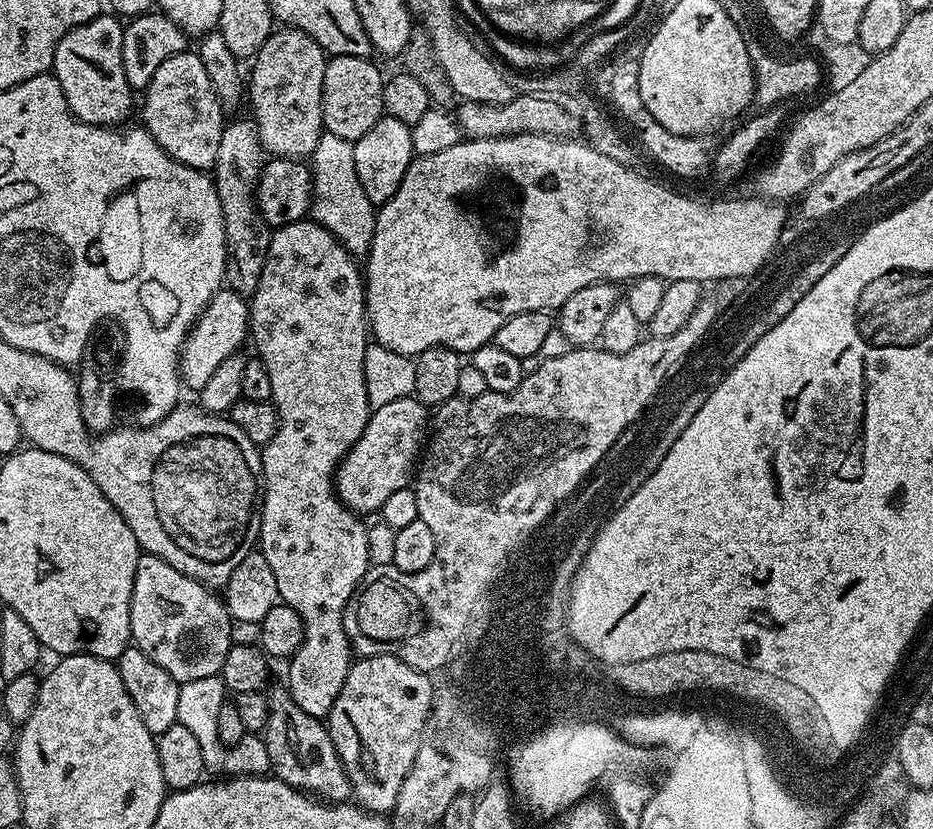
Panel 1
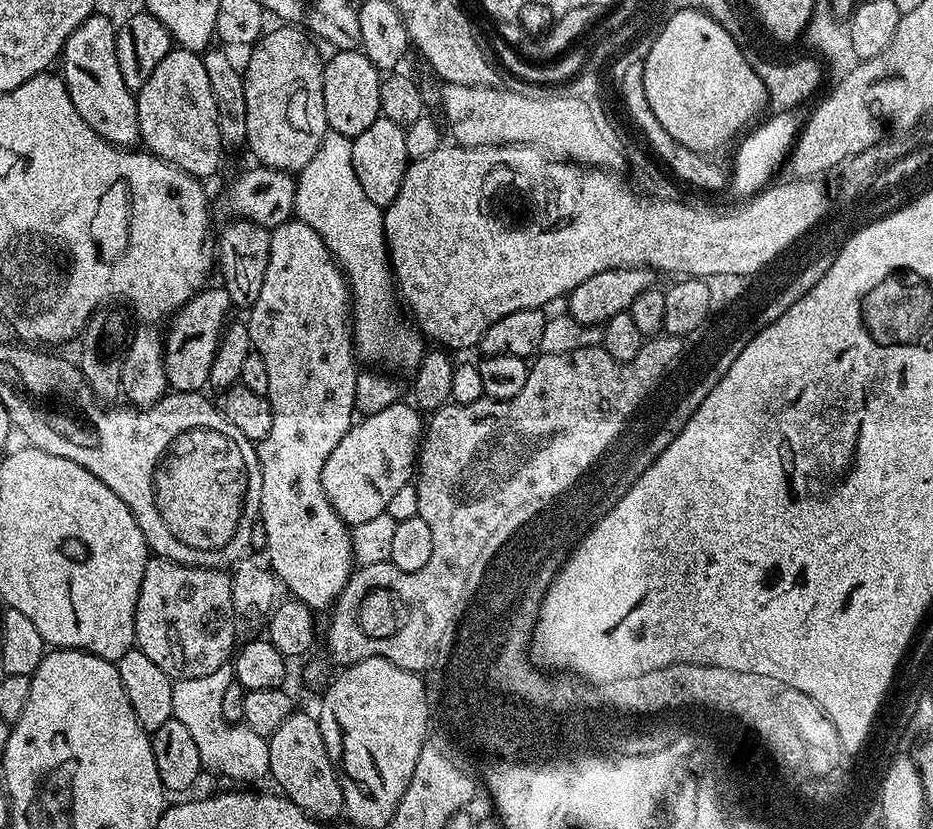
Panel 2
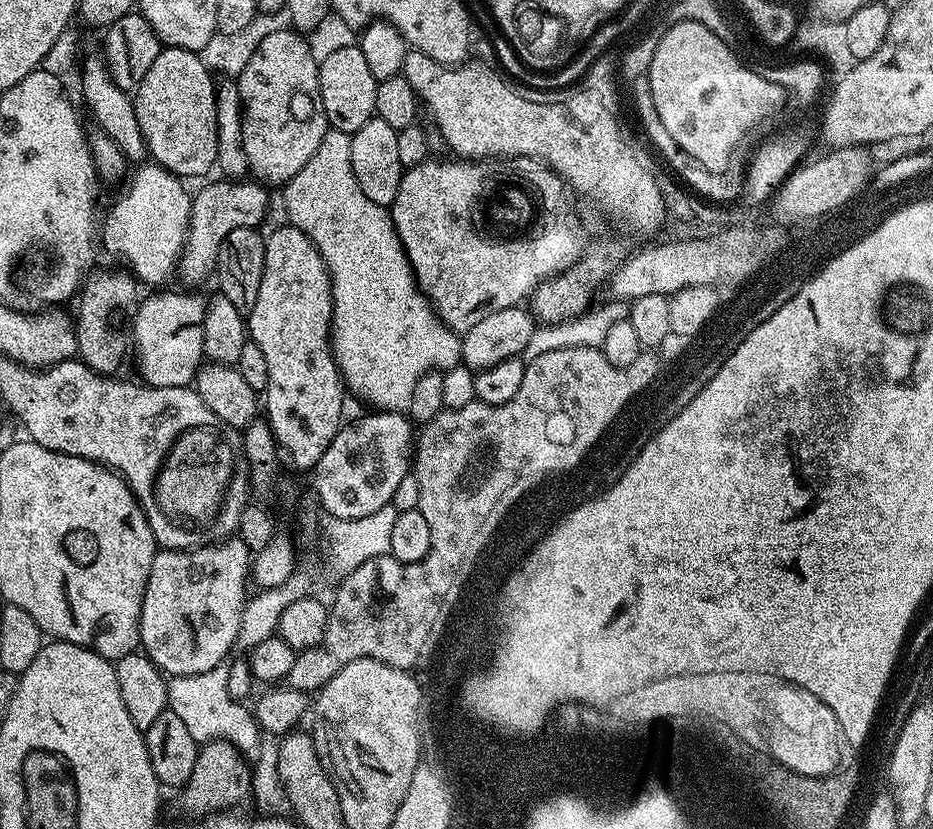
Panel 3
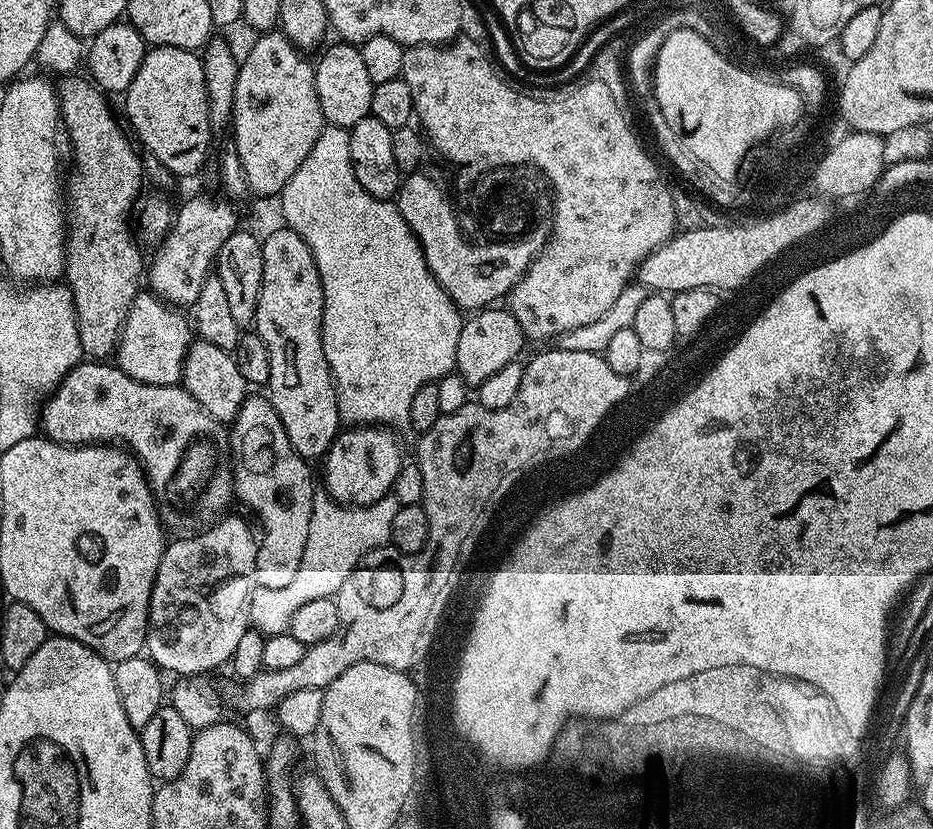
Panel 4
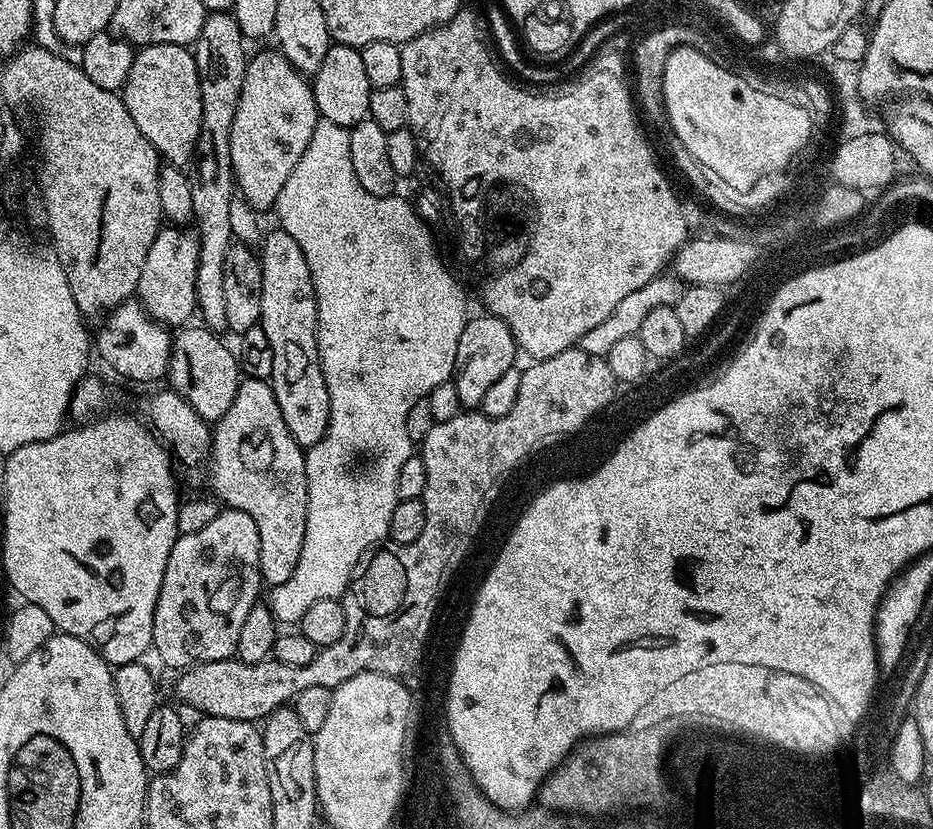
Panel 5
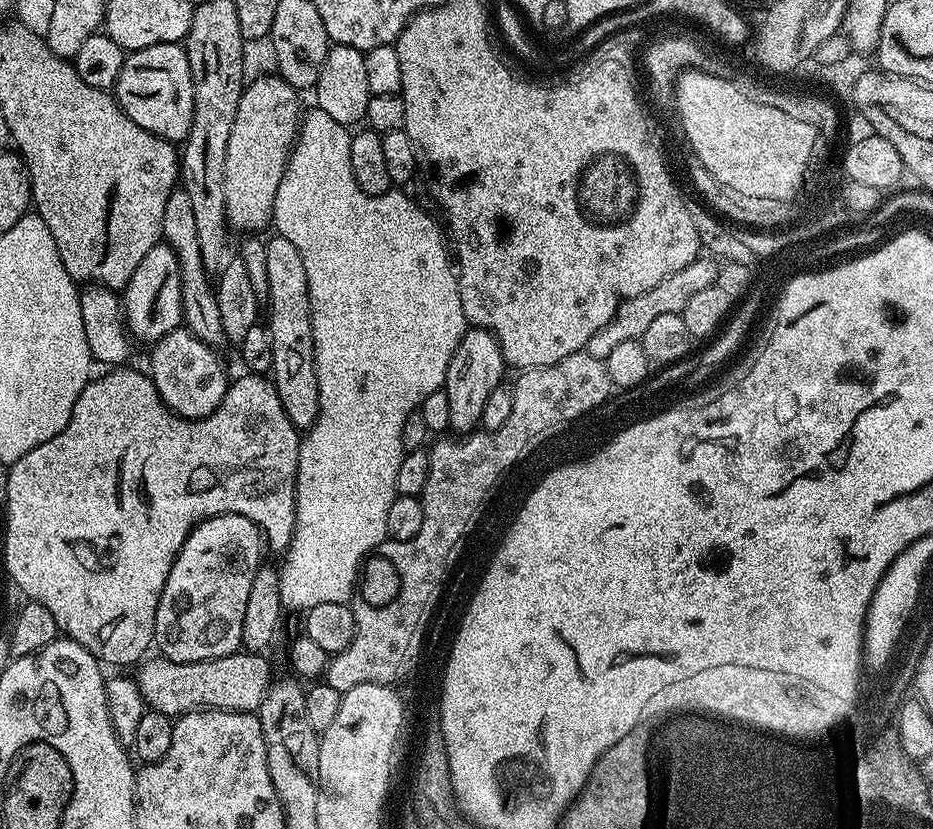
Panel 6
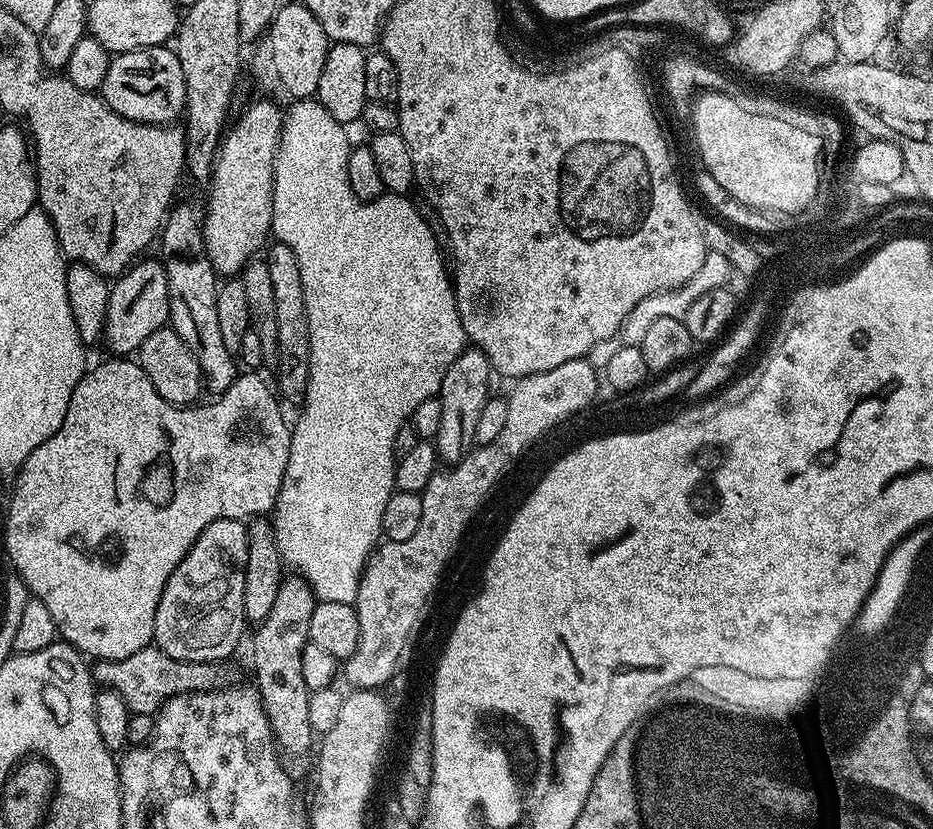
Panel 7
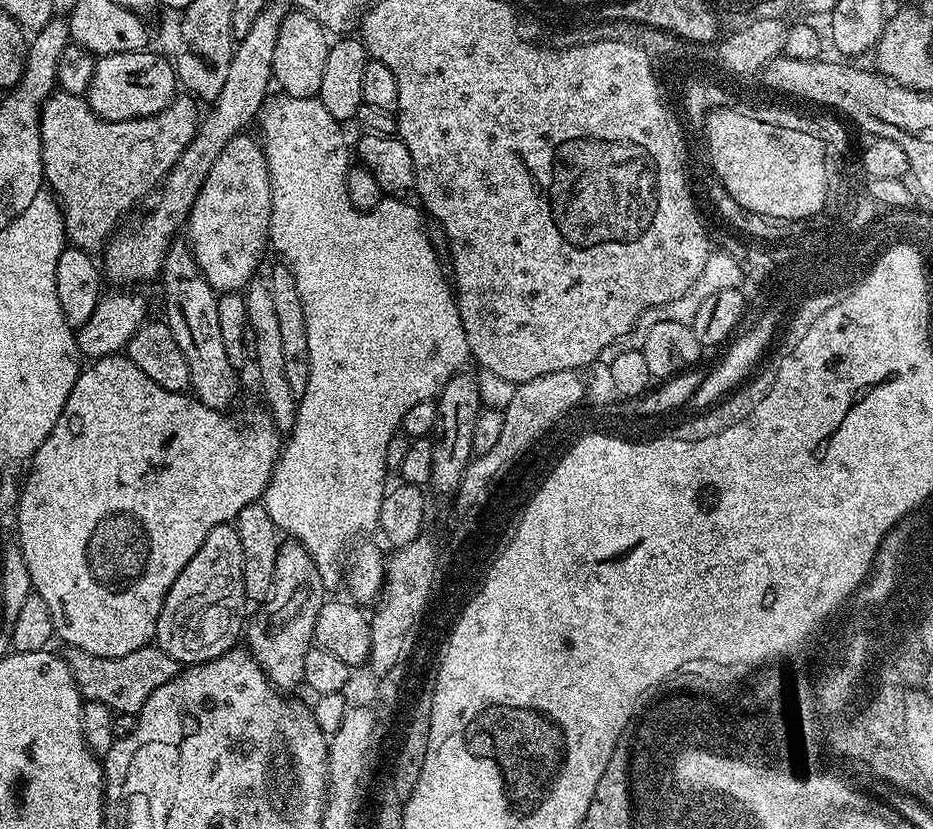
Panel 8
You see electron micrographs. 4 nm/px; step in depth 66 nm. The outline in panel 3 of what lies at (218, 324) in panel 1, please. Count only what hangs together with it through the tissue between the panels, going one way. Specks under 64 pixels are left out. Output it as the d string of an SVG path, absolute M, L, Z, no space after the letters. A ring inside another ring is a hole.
M180 290L184 292L166 292L154 296L145 295L140 301L136 316L132 320L130 333L134 345L134 356L140 359L140 372L143 381L153 388L178 386L187 388L196 379L197 372L205 363L204 354L204 319L208 313L208 300L200 297L196 290Z

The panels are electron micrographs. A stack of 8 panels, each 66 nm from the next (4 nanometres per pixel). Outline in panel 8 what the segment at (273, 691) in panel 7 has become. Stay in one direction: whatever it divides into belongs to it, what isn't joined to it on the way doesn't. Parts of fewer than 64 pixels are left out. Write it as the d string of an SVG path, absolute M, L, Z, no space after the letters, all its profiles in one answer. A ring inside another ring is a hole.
M285 539L278 550L278 562L274 562L274 586L268 599L263 601L261 608L264 609L257 614L256 621L253 624L251 621L246 628L247 651L252 659L258 661L268 681L285 694L291 693L291 688L304 684L306 654L314 647L314 622L325 599L322 574L318 574L314 558L310 558L298 541Z

